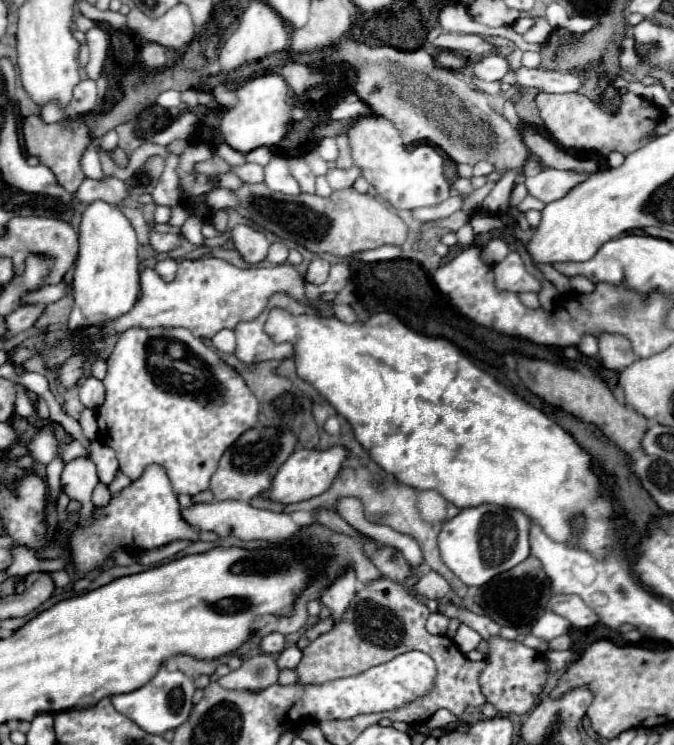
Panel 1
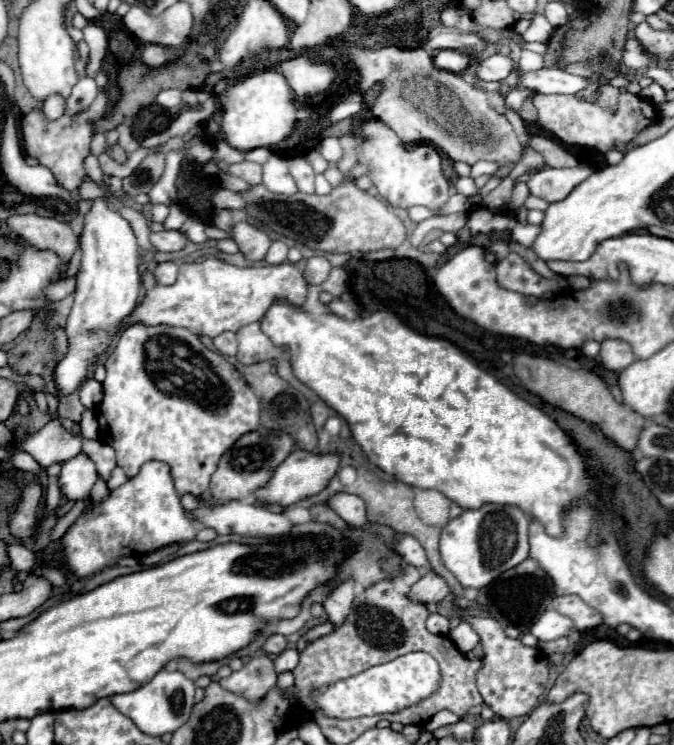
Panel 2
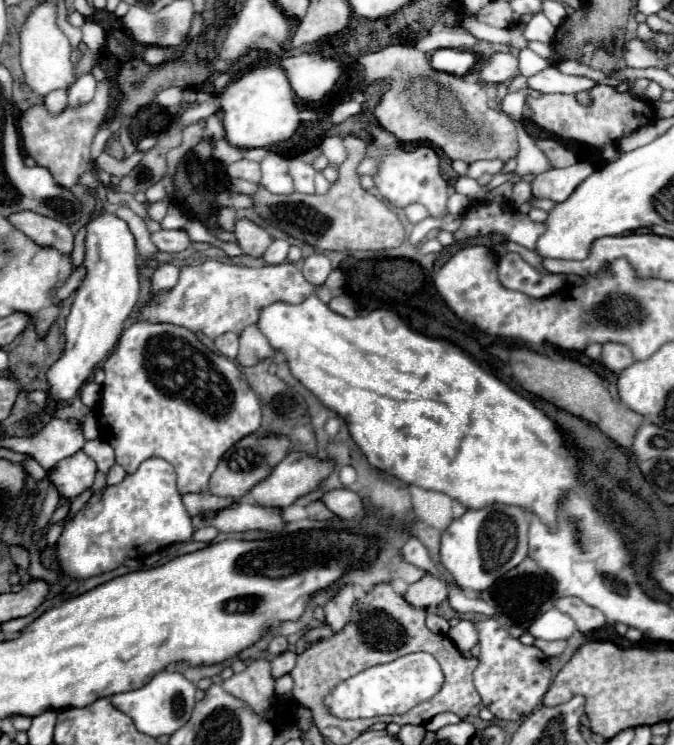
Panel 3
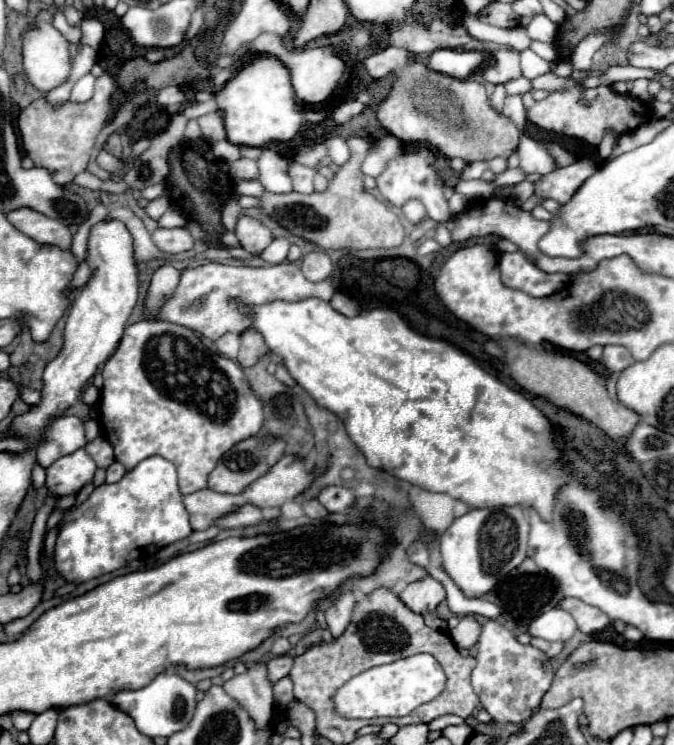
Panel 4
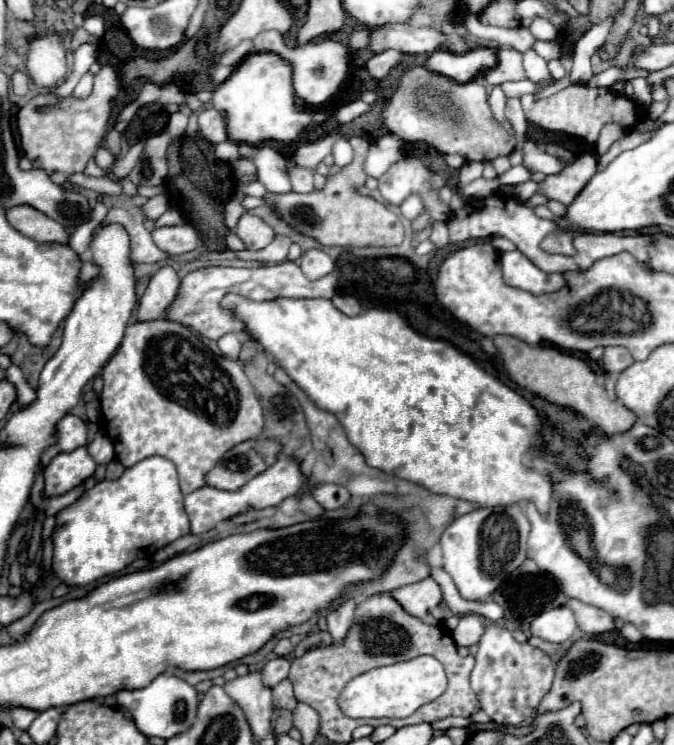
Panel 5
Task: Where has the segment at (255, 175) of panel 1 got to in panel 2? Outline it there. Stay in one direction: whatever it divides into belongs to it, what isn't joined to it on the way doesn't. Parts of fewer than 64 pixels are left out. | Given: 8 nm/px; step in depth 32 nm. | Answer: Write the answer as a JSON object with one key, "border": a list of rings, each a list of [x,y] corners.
{"border":[[[240,162],[240,164],[232,164],[230,166],[230,174],[246,180],[248,184],[260,184],[262,182],[262,166],[254,164],[254,162]]]}

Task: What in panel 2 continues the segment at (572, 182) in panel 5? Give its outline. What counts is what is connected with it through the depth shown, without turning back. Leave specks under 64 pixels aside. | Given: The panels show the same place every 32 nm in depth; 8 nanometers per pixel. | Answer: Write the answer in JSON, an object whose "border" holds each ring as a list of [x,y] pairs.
{"border":[[[544,168],[536,172],[526,184],[532,196],[538,196],[546,202],[558,202],[564,200],[564,196],[568,196],[568,192],[572,192],[572,188],[584,182],[590,174],[590,168]]]}

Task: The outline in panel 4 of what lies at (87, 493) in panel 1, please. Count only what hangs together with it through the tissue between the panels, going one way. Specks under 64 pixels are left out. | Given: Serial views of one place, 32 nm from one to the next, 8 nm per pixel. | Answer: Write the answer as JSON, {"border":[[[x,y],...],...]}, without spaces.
{"border":[[[76,450],[74,454],[58,458],[46,470],[46,486],[56,496],[78,494],[86,484],[94,480],[94,472],[94,460],[84,450]]]}

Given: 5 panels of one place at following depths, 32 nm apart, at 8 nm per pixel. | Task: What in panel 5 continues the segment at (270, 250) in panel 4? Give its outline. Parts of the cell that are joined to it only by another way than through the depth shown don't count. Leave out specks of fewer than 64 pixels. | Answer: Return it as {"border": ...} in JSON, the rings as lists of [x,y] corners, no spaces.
{"border":[[[276,236],[272,244],[268,244],[264,250],[260,252],[248,252],[248,250],[242,250],[242,252],[234,252],[238,258],[242,260],[262,260],[266,264],[280,264],[286,260],[286,254],[288,254],[288,248],[290,248],[290,238],[288,236]]]}

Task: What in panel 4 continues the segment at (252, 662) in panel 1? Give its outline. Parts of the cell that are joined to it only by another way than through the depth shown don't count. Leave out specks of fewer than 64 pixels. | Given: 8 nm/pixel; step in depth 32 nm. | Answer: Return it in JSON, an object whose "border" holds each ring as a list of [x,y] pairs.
{"border":[[[264,662],[248,666],[244,674],[236,674],[232,680],[224,682],[224,690],[248,710],[256,720],[256,726],[268,726],[274,712],[272,682],[268,680],[268,668]]]}

